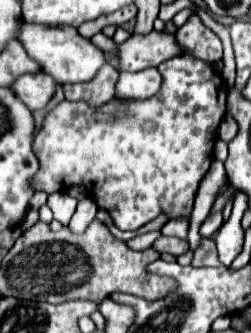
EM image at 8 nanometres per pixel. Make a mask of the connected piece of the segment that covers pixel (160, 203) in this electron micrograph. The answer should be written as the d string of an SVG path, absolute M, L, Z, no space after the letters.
M184 54L176 56L176 58L160 64L158 70L160 70L164 82L162 82L160 92L156 96L152 96L150 100L118 100L116 102L116 98L112 98L104 104L104 108L90 108L90 104L86 104L84 100L78 100L78 102L62 100L60 104L56 104L56 108L46 114L42 128L34 134L34 154L38 156L38 162L40 162L40 168L34 176L34 180L30 180L30 184L34 184L34 190L54 194L54 192L62 192L62 186L84 186L90 196L94 192L94 198L96 198L98 206L104 208L110 214L110 218L114 220L114 224L120 230L138 230L148 220L154 220L158 214L166 214L168 220L188 218L190 212L192 212L192 206L194 206L194 196L198 192L198 184L212 164L212 148L214 148L214 142L216 142L216 130L218 130L220 120L226 114L226 98L222 98L222 90L226 90L226 84L220 78L220 74L212 68L212 64L196 60L194 56L188 56L188 54L186 56Z

